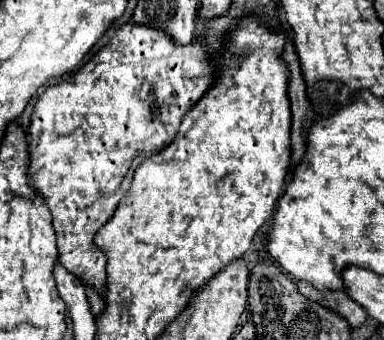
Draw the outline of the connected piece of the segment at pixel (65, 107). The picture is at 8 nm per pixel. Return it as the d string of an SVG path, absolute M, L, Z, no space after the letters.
M127 23L73 77L47 87L35 103L29 125L31 167L27 175L31 189L43 197L53 215L59 263L85 287L103 297L107 289L105 255L95 245L95 233L115 213L115 207L129 191L135 167L147 159L147 155L159 153L175 137L181 115L191 109L195 99L211 85L211 55L213 53L197 41L187 47L175 47L167 33Z

